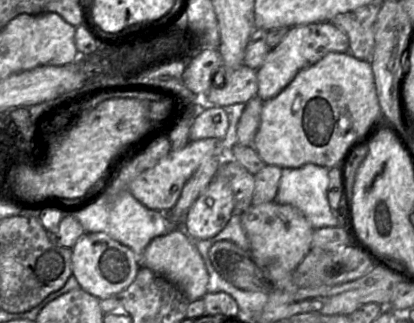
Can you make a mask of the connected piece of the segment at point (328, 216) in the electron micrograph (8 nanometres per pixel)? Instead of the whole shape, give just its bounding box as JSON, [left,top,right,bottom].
[276,164,336,229]

